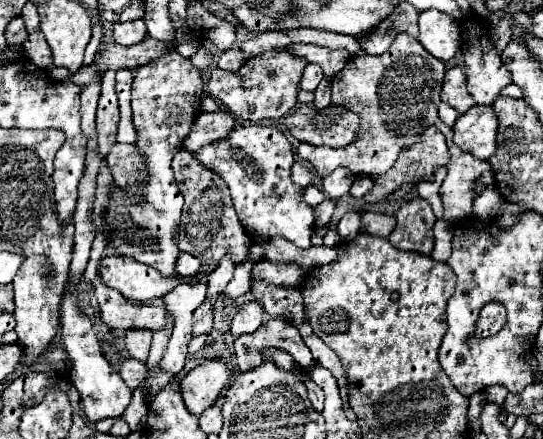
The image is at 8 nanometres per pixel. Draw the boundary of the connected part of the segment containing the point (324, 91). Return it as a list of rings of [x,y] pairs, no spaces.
[[[322,80],[322,84],[316,88],[316,100],[314,100],[314,108],[320,110],[320,108],[326,108],[330,104],[330,80]]]

